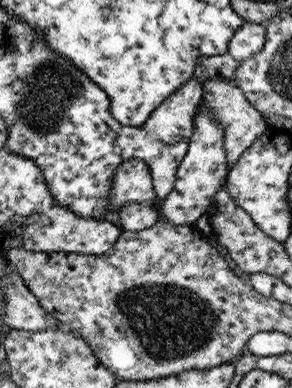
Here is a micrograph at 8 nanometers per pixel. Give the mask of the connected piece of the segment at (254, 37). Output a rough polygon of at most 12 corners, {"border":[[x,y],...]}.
{"border":[[246,21],[226,52],[236,62],[261,52],[265,26]]}

